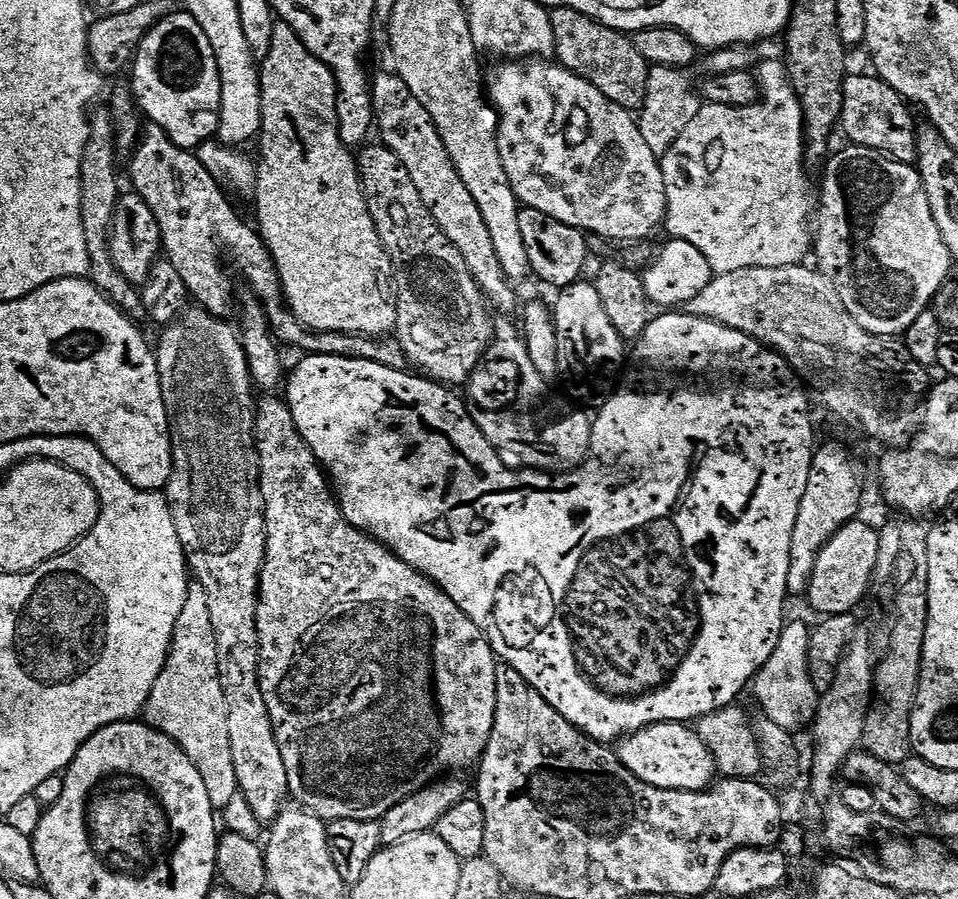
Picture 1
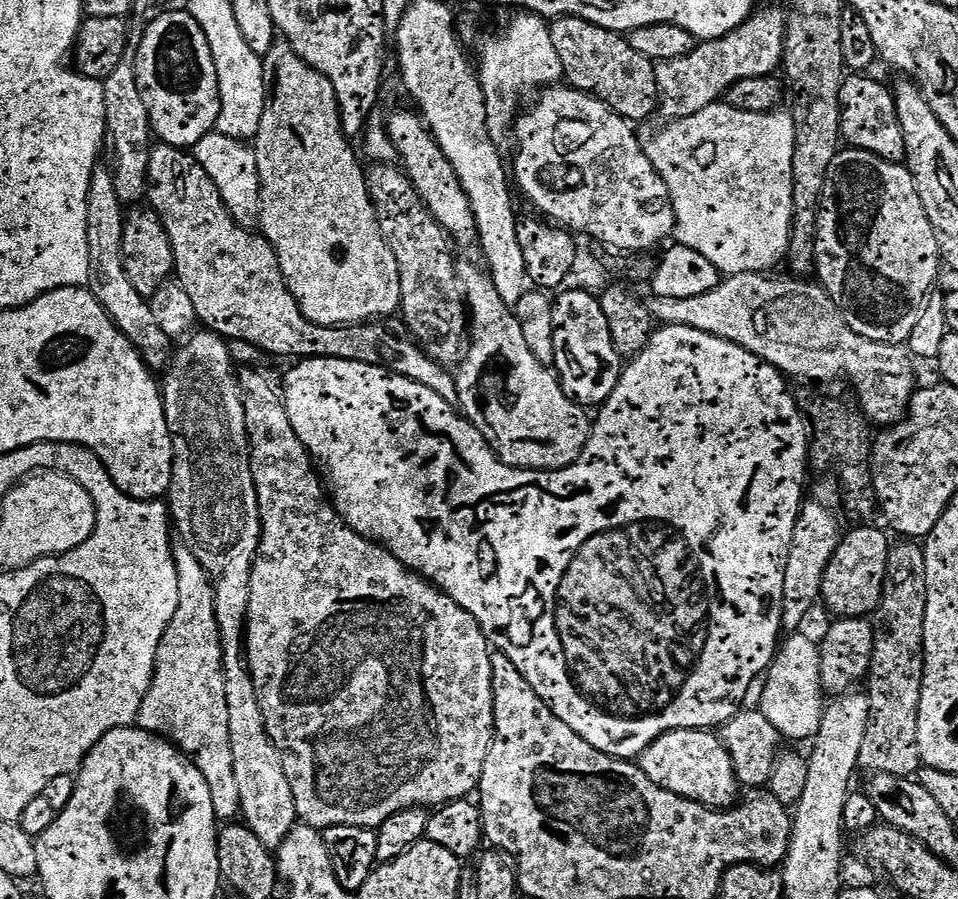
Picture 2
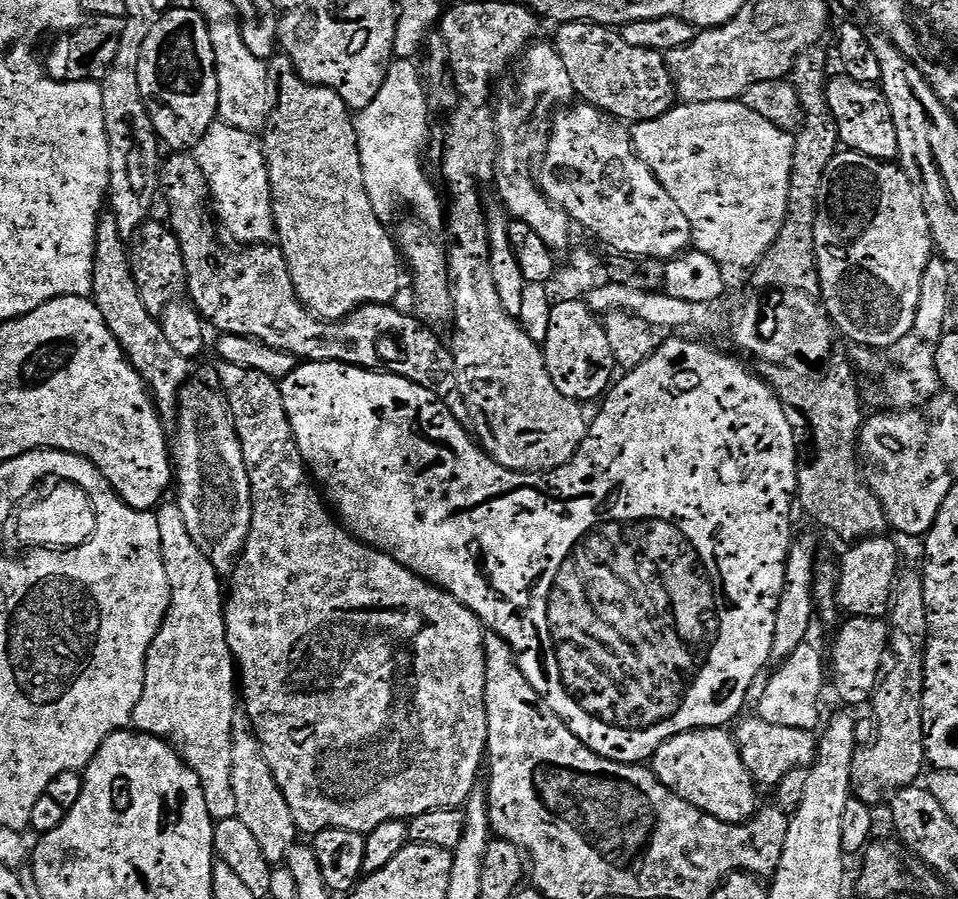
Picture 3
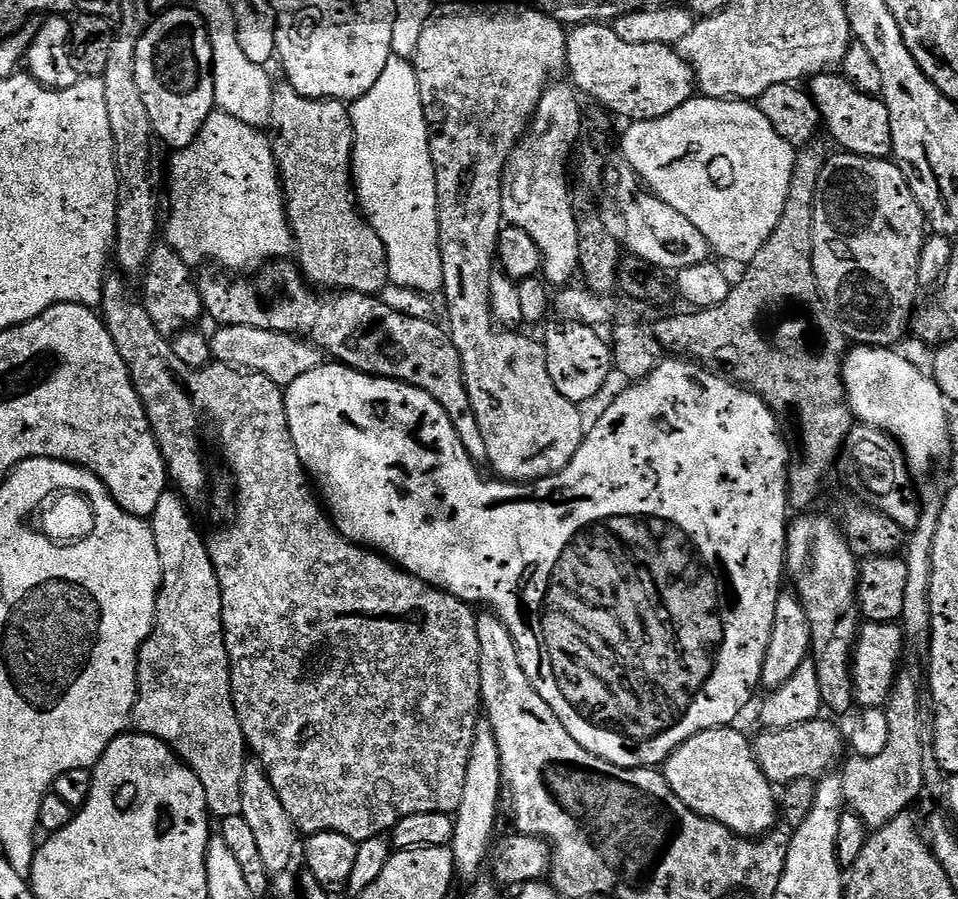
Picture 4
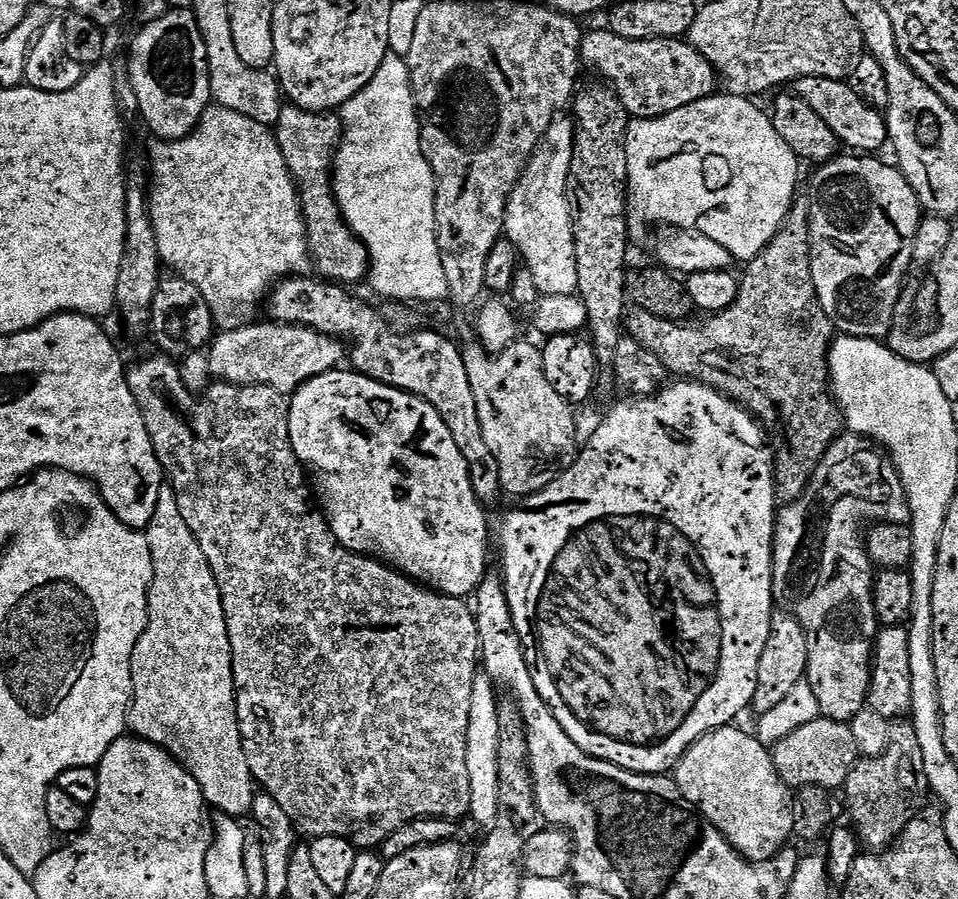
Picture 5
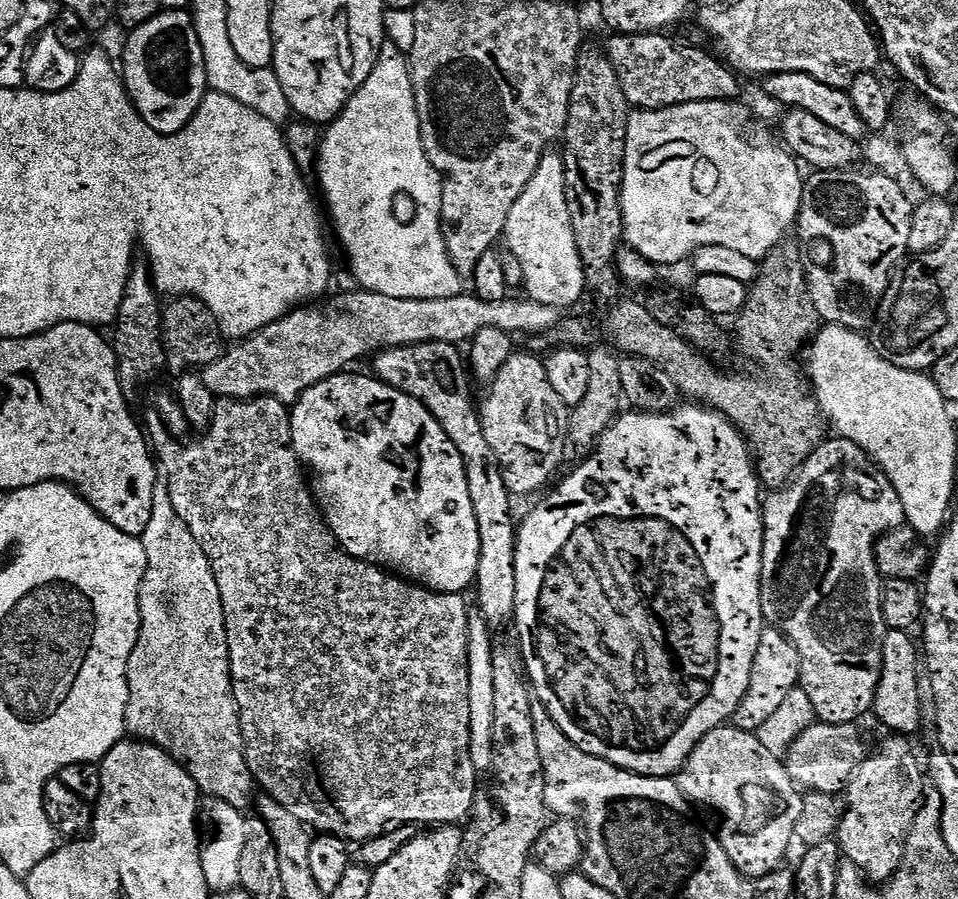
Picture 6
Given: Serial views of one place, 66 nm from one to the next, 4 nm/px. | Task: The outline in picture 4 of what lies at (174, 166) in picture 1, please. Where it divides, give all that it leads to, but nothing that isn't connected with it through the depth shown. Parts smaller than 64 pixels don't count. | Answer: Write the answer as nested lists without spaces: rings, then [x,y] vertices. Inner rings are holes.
[[[288,258],[265,264],[251,277],[249,284],[231,284],[227,278],[223,271],[212,270],[209,276],[201,275],[198,280],[204,311],[217,320],[217,325],[254,326],[258,330],[299,336],[315,344],[321,353],[328,355],[329,352],[333,361],[348,368],[420,388],[446,410],[472,459],[487,461],[486,442],[464,385],[460,349],[441,325],[440,329],[420,316],[395,312],[390,305],[367,292],[340,292],[329,295],[332,296],[329,300],[319,300],[317,293],[305,283],[303,272]]]

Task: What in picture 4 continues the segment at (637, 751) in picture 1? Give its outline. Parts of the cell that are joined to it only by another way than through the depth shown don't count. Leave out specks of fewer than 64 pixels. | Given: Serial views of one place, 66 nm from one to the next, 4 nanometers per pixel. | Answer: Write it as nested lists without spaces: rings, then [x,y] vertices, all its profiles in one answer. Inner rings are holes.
[[[729,726],[706,730],[682,742],[682,746],[675,748],[664,761],[662,775],[670,790],[674,790],[690,810],[726,826],[739,836],[760,838],[777,827],[778,792],[766,774],[762,774],[750,740],[738,729]]]

